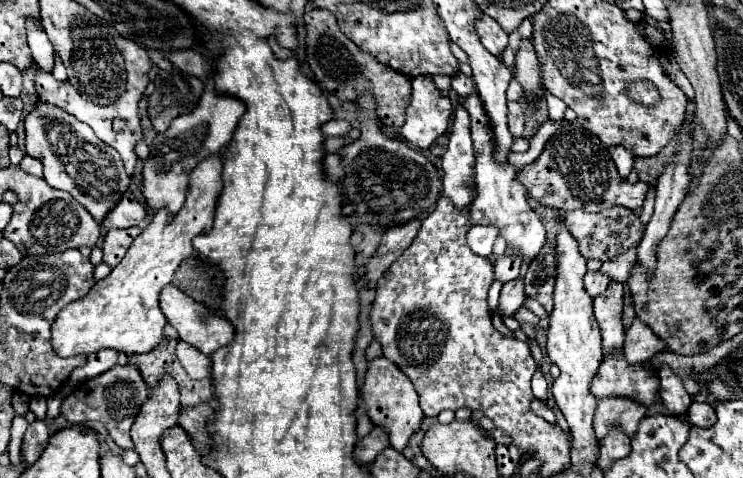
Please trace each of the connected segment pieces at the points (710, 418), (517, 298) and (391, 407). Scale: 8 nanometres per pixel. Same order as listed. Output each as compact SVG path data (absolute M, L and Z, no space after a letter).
M692 402L688 412L686 412L686 420L694 426L700 426L700 428L708 428L716 422L716 414L714 414L714 408L710 404L700 404L700 402Z
M516 278L512 282L504 282L502 292L500 292L500 302L498 302L498 310L502 318L514 316L516 310L522 306L524 300L524 288L522 288L522 278Z
M376 358L368 364L368 372L362 386L362 400L366 404L366 414L372 420L372 424L386 430L390 446L402 452L402 448L408 444L410 436L420 430L420 422L424 414L418 406L418 394L412 386L412 382L390 362L384 358Z

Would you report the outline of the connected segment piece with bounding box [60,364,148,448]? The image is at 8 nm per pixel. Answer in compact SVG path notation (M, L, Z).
M124 364L124 366L114 366L96 378L86 380L80 386L80 392L68 394L62 400L60 412L70 424L88 422L88 420L102 422L106 426L108 434L112 436L112 440L120 448L132 448L134 444L130 440L130 426L134 424L134 420L140 412L140 406L144 404L146 398L148 398L148 386L146 386L140 370L134 364Z

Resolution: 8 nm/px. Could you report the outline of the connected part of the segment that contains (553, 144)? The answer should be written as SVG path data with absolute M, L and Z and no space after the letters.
M570 124L568 128L558 130L548 142L540 158L528 166L524 166L516 180L528 190L528 196L540 204L548 204L550 208L574 210L582 208L586 212L600 212L612 206L626 206L632 210L640 210L644 198L648 194L648 184L636 182L628 184L622 178L614 178L614 162L608 156L608 150L596 136L584 132L582 126Z

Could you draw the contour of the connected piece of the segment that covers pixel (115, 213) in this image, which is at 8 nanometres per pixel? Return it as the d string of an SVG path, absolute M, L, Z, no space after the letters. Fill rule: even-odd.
M126 192L116 204L116 208L108 214L108 222L114 228L130 228L130 226L140 226L146 220L146 208L140 204L132 192Z

